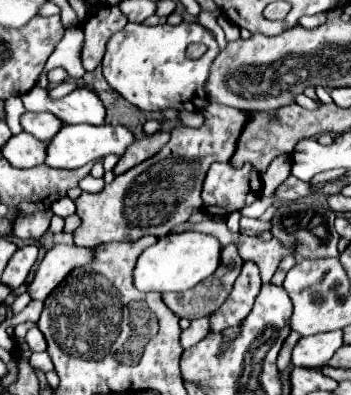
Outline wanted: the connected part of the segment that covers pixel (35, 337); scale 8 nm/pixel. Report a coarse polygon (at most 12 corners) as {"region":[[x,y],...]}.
{"region":[[34,326],[26,334],[32,352],[44,352],[44,334]]}

